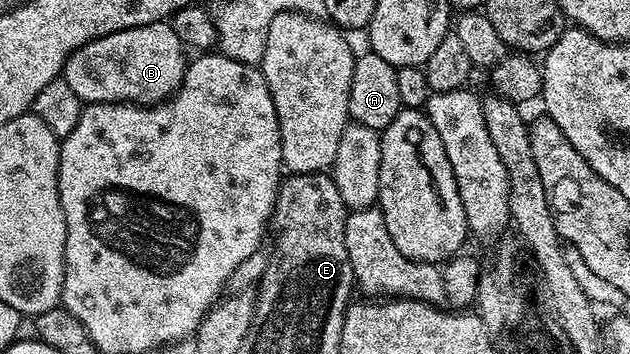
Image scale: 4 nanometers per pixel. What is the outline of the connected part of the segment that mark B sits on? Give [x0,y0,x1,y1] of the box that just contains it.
[61,20,189,106]

